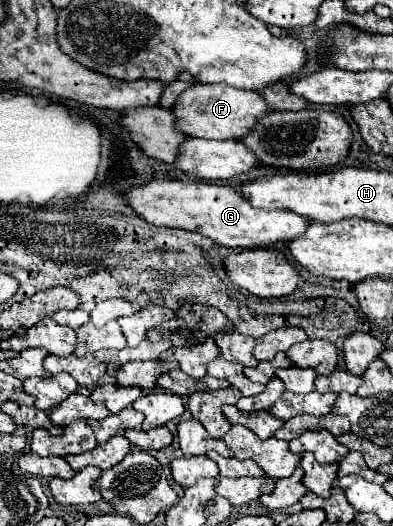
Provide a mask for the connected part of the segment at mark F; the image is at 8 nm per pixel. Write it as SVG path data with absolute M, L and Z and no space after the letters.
M192 84L176 98L172 112L176 114L176 130L188 136L208 140L240 140L248 134L248 130L252 130L256 118L262 118L272 110L258 92L232 88L228 84Z

